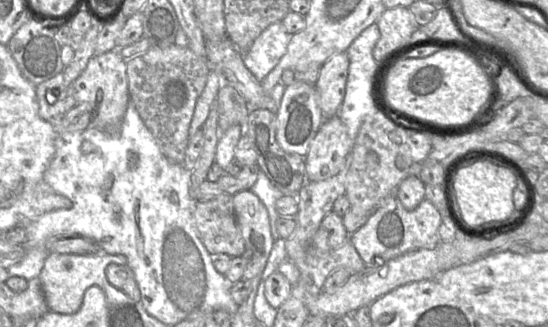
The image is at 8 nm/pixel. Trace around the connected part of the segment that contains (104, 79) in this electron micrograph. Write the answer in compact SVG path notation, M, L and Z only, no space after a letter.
M118 50L94 55L85 70L70 86L70 94L78 103L88 103L91 107L91 122L88 127L117 133L130 102L127 64Z

